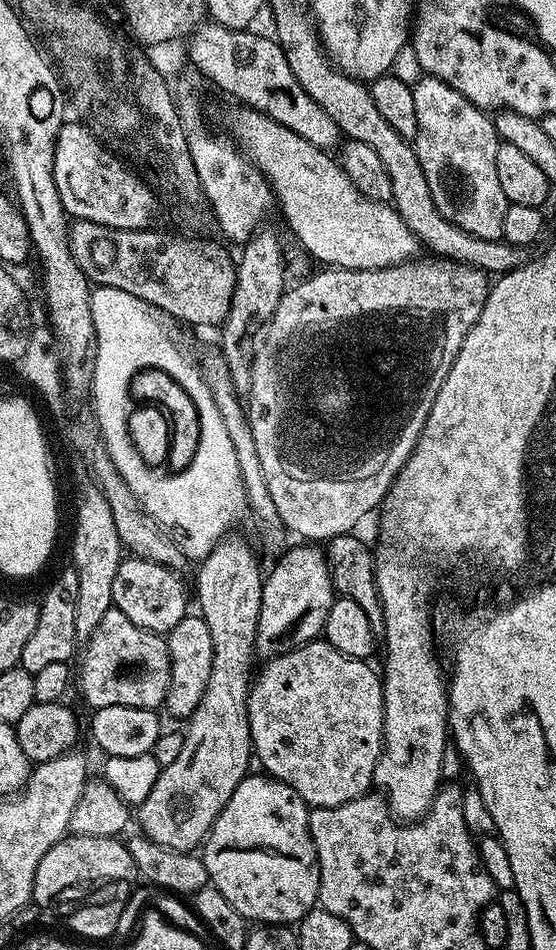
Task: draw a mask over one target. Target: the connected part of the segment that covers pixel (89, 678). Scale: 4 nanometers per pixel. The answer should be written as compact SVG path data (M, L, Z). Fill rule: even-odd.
M113 606L106 610L102 622L98 622L94 634L83 648L84 661L80 664L80 672L78 668L78 684L80 680L89 709L138 706L156 710L163 705L170 686L172 663L167 639L161 633L134 626L122 610Z

